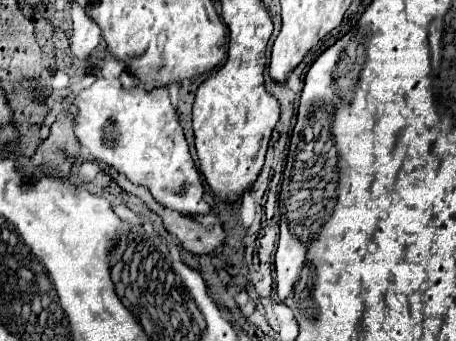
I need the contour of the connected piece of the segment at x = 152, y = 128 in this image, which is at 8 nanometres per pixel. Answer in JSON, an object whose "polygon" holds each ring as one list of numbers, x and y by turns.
{"polygon":[[100,78,90,88,70,94,64,100,74,100,78,110,74,118,74,134,92,156,124,174,132,184,146,186,162,206,180,214,210,212,210,206,202,200,202,178,194,168,194,160,188,152,188,142,176,110,170,104,168,90,152,90,152,94,146,94,140,86,126,90,118,78]]}

